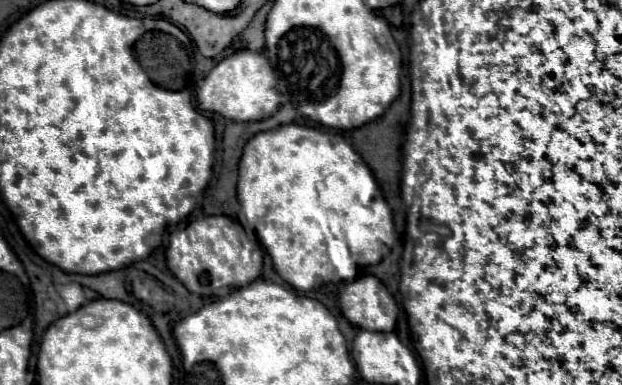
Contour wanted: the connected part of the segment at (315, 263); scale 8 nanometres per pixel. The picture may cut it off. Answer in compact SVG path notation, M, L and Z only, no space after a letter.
M284 124L276 130L256 134L244 146L237 196L240 204L237 219L247 236L248 231L255 233L256 237L258 234L257 239L270 254L280 278L300 292L318 288L326 282L344 282L363 276L367 267L378 264L399 238L391 209L378 190L370 168L344 140L344 136L334 132L300 124Z

